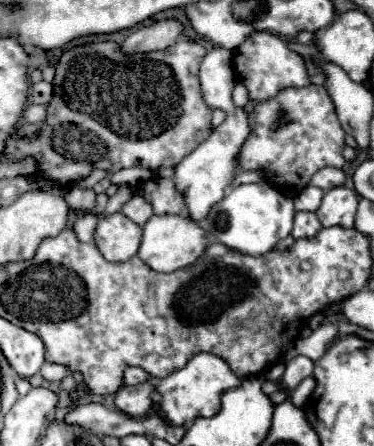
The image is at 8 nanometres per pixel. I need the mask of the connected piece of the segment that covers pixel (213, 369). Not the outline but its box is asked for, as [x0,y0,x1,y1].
[156,353,240,425]

